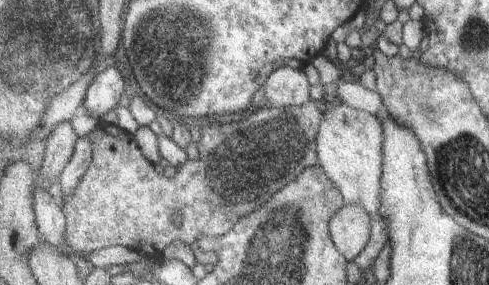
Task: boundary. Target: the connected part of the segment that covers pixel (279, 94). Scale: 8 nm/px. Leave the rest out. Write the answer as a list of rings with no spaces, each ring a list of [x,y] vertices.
[[[290,66],[278,68],[268,76],[264,102],[274,107],[306,106],[310,100],[310,82],[302,70]]]

